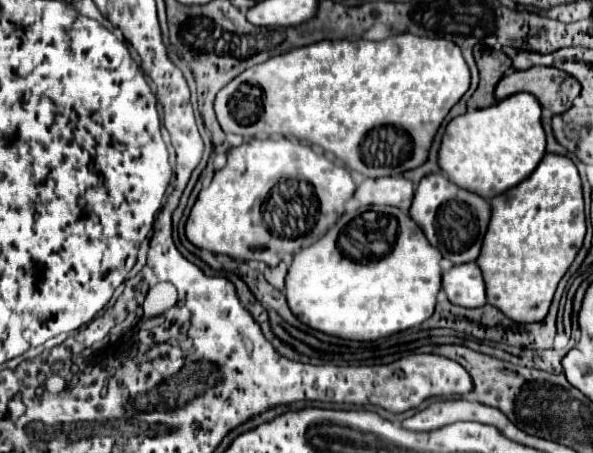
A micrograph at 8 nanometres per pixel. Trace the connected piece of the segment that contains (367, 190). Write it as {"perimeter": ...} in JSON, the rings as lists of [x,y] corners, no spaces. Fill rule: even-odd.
{"perimeter":[[[381,177],[381,179],[365,179],[355,197],[363,205],[393,205],[401,211],[409,211],[413,201],[415,185],[405,177]]]}

